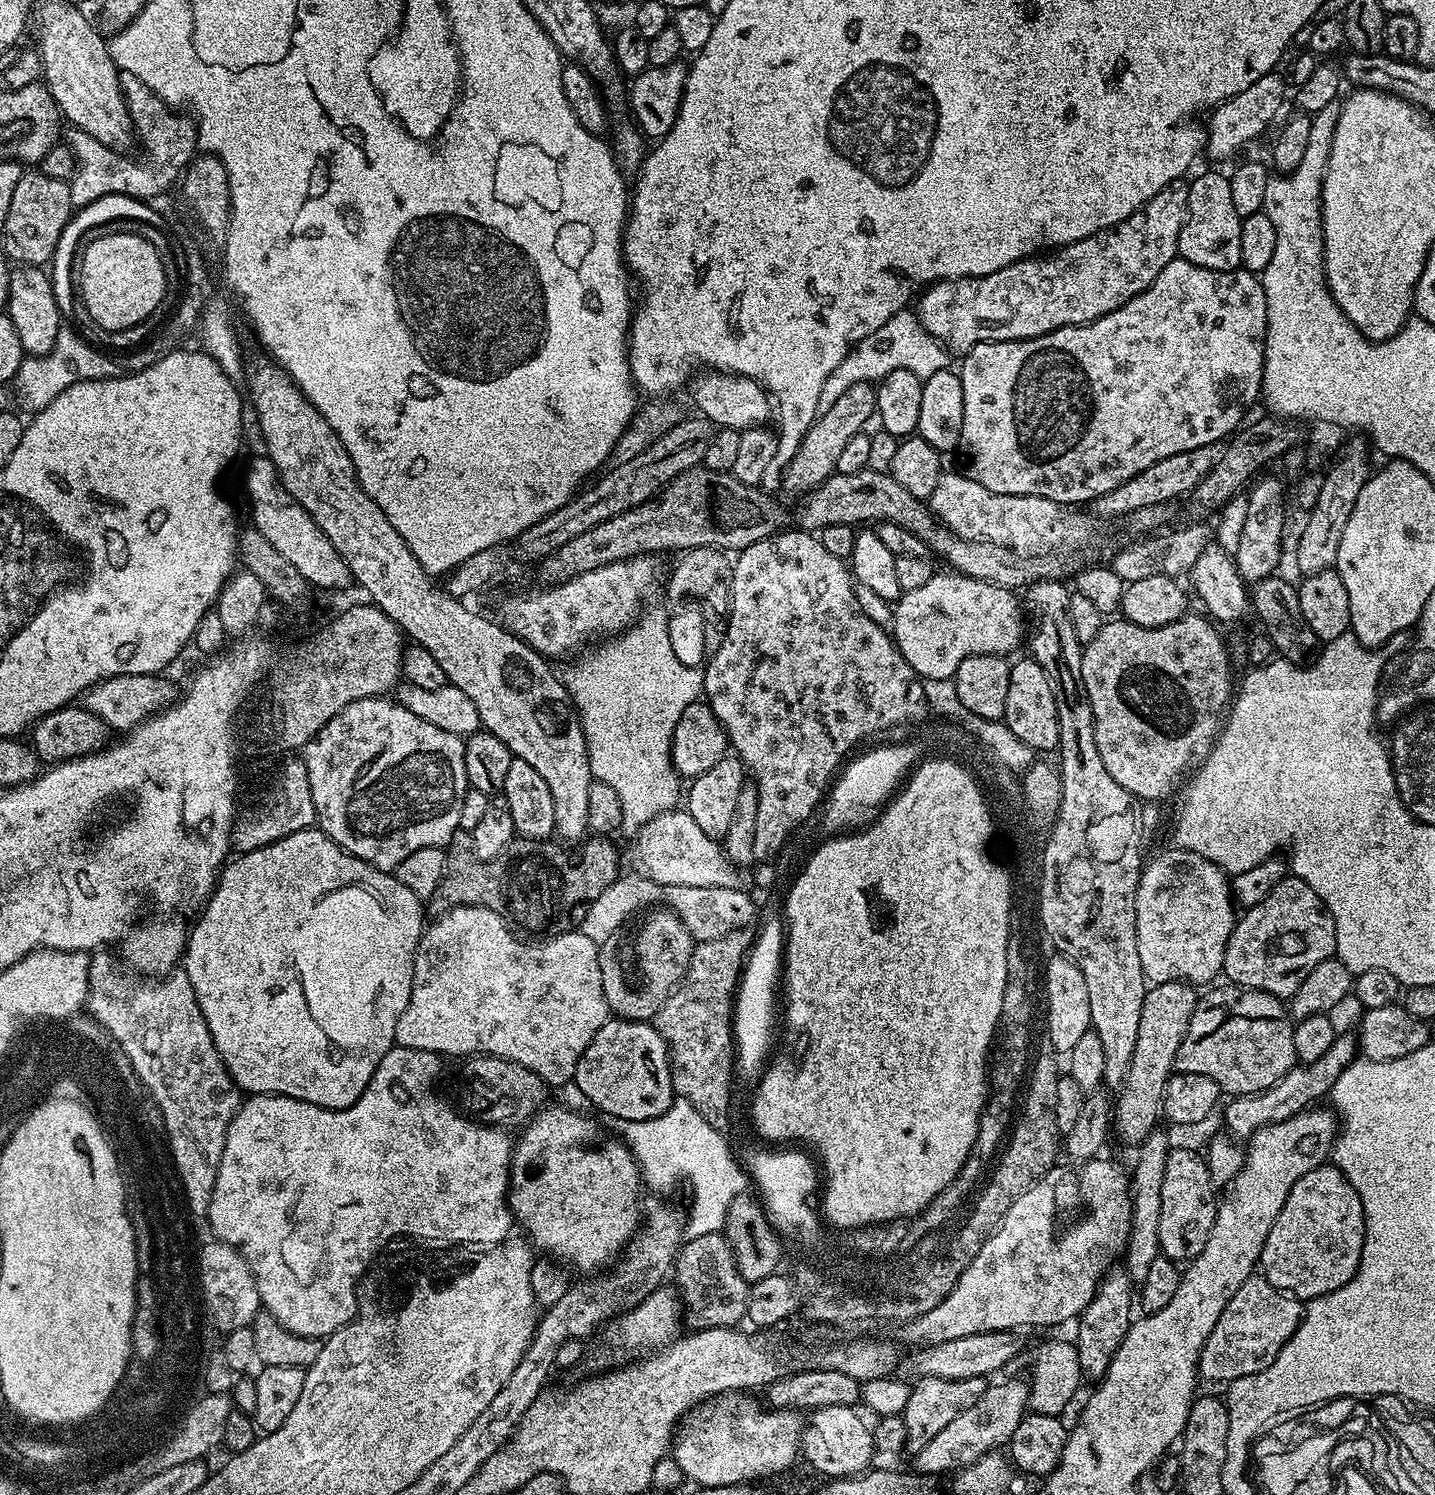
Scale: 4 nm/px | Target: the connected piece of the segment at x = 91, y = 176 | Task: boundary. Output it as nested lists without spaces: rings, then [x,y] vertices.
[[[121,72],[120,85],[138,144],[144,147],[144,157],[135,160],[128,156],[132,154],[117,154],[102,142],[90,138],[90,134],[80,128],[72,128],[69,136],[67,133],[66,143],[76,156],[77,170],[70,181],[73,209],[84,208],[106,195],[126,195],[136,200],[155,201],[155,196],[162,195],[172,183],[175,185],[181,179],[182,173],[197,155],[196,121],[191,115],[158,98],[158,94],[135,74]]]

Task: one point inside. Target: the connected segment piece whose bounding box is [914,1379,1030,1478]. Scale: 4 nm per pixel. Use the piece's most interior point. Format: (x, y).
(987, 1426)

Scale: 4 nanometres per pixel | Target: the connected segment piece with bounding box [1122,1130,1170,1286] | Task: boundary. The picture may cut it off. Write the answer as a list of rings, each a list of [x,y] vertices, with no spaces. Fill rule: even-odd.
[[[1153,1130],[1138,1145],[1140,1153],[1136,1165],[1130,1168],[1130,1195],[1132,1197],[1132,1230],[1128,1233],[1128,1246],[1122,1253],[1122,1268],[1133,1285],[1139,1286],[1150,1271],[1150,1262],[1161,1255],[1158,1238],[1158,1214],[1162,1214],[1162,1174],[1166,1174],[1166,1158],[1170,1143],[1160,1130]]]

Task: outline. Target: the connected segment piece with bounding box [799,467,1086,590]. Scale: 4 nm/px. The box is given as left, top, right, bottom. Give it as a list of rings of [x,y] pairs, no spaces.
[[[870,467],[863,468],[858,474],[837,472],[822,486],[803,497],[804,505],[800,508],[799,527],[804,530],[819,530],[835,524],[864,526],[867,520],[883,522],[889,520],[918,537],[929,553],[941,556],[947,567],[962,576],[969,576],[982,582],[990,582],[999,588],[1024,590],[1039,580],[1058,580],[1068,582],[1086,567],[1083,551],[1080,550],[1045,550],[1041,556],[1022,556],[997,544],[985,540],[964,540],[953,536],[947,528],[941,526],[930,515],[929,509],[910,494],[902,490],[898,482],[888,472],[875,472]]]

